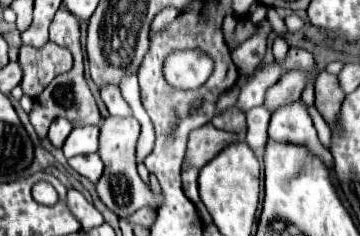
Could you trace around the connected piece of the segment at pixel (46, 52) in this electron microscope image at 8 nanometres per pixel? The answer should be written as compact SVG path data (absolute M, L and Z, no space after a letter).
M47 41L39 49L21 45L19 65L23 69L23 93L35 99L57 75L71 71L73 57L65 47Z

